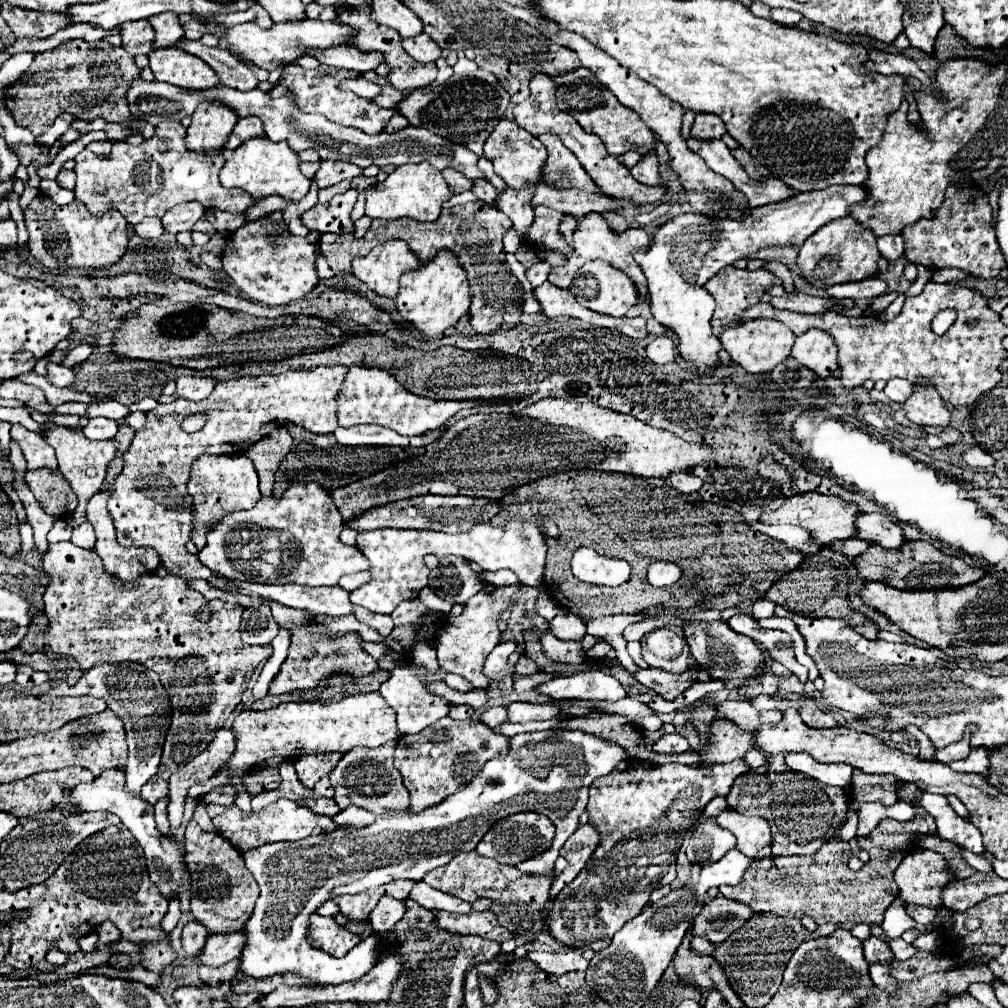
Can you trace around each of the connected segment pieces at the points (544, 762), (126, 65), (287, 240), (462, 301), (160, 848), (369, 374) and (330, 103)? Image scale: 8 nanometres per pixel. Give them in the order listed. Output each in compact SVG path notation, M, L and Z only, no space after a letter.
M551 729L515 735L507 757L487 761L465 789L421 813L407 809L375 815L373 811L349 805L333 817L337 825L345 825L345 829L337 829L337 833L315 835L293 843L269 843L245 851L245 865L257 879L261 895L253 915L243 927L247 943L241 953L241 971L257 979L291 973L313 985L339 985L361 979L377 963L379 935L361 941L361 945L355 945L351 953L341 959L313 949L305 939L307 919L323 901L333 895L361 893L395 879L419 881L429 871L447 865L455 855L475 849L479 837L483 837L495 821L519 811L545 813L557 825L557 837L549 853L523 861L517 869L537 875L553 871L563 843L573 835L587 807L587 791L579 791L579 787L589 787L597 777L607 775L628 759L621 745L597 735L585 735L583 731Z
M63 43L57 49L35 55L29 71L9 87L5 107L17 125L37 137L45 133L63 111L79 119L93 119L97 115L107 119L107 99L125 99L125 89L129 89L133 77L139 77L139 69L125 49L111 45L89 47L85 43L73 47L71 43Z
M249 221L247 225L241 225L235 233L231 233L225 251L221 253L221 261L233 283L243 293L247 293L251 301L267 305L283 305L297 301L307 295L319 281L313 267L315 247L309 245L305 237L297 237L289 231L271 237L259 221Z
M441 249L429 263L405 271L401 275L399 295L395 297L395 305L403 321L415 325L427 337L441 335L445 329L453 327L463 315L467 315L469 303L471 295L469 295L467 273L457 261L457 255L449 249Z
M105 769L91 783L79 783L73 789L67 789L65 797L69 797L69 801L73 805L77 805L79 811L111 811L111 813L119 815L123 825L133 833L133 837L139 841L139 845L145 851L149 877L161 889L161 893L169 899L181 891L181 877L187 871L183 855L181 855L175 839L161 837L161 833L157 833L157 827L153 821L153 805L141 801L141 797L129 797L129 793L123 791L123 783L125 783L123 769Z
M349 367L343 389L337 395L337 419L341 427L357 423L375 423L389 427L405 437L425 435L445 425L455 413L479 405L477 401L435 401L413 395L389 371L379 367Z
M287 65L283 69L283 79L279 79L279 83L269 91L269 95L273 99L283 97L283 95L293 95L297 109L301 109L303 113L319 113L319 115L325 115L329 121L335 121L337 125L355 127L355 129L365 131L367 135L375 135L375 133L381 133L385 129L389 117L393 115L393 109L383 109L377 103L373 103L371 99L363 99L351 91L339 89L339 85L343 81L361 79L361 77L363 77L361 73L335 69L329 65L319 65L313 71L307 71L299 65Z

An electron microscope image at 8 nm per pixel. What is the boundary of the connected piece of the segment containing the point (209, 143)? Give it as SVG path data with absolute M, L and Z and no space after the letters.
M203 101L193 113L185 145L187 149L199 153L223 149L235 123L237 123L237 113L231 107L219 101Z

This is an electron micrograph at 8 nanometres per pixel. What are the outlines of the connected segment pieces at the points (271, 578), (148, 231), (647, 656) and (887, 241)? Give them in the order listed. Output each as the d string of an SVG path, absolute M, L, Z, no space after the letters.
M285 471L287 489L277 501L267 501L265 497L257 501L257 505L249 511L237 511L225 515L219 525L215 525L207 533L207 545L199 553L201 563L205 563L213 573L223 575L231 581L253 581L253 583L301 583L301 585L337 585L341 577L367 571L369 559L355 547L345 545L339 539L343 531L343 519L333 505L329 493L315 481L299 481L295 479L295 471Z
M145 219L145 221L137 223L137 225L133 225L133 229L143 239L155 239L155 237L163 235L163 223L159 219Z
M665 625L661 629L649 631L641 639L643 659L649 667L659 667L671 673L683 673L693 665L689 645L685 641L683 629L677 625Z
M883 235L877 239L877 245L879 253L889 261L903 255L903 235Z

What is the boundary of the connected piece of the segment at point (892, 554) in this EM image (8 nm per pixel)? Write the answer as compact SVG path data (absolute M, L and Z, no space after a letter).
M905 541L899 549L885 549L881 545L871 545L865 553L855 557L855 567L859 575L867 581L881 581L895 589L947 589L963 587L975 583L985 575L983 569L967 565L961 557L945 555L935 549L929 541Z

